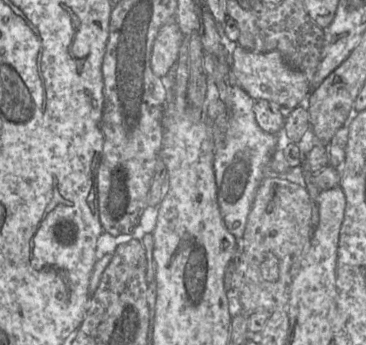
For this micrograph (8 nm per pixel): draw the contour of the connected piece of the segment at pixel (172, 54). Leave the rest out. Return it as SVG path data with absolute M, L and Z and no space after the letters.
M176 20L163 25L154 40L150 66L158 77L167 75L170 67L177 58L184 34Z

